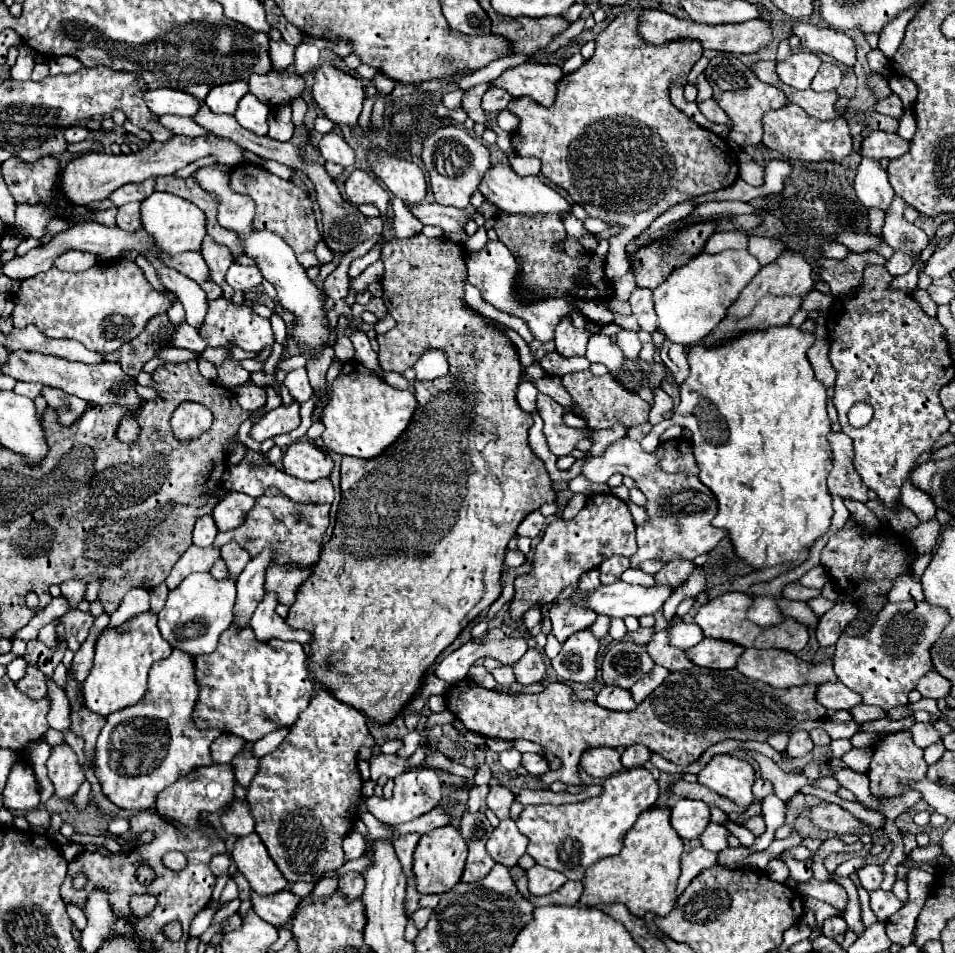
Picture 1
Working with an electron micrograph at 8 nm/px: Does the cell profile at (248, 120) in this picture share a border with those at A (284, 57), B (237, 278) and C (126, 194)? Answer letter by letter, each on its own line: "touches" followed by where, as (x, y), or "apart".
A: apart
B: apart
C: apart

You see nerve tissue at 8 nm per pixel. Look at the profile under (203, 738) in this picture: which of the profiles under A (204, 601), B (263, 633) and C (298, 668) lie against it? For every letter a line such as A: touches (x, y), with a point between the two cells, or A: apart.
A: touches (182, 650)
B: apart
C: touches (200, 727)

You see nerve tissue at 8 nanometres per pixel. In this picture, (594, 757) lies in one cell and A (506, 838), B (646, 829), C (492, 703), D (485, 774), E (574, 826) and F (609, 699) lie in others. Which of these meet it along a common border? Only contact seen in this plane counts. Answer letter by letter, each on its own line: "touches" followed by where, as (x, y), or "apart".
A: apart
B: apart
C: touches (596, 747)
D: apart
E: touches (614, 775)
F: apart

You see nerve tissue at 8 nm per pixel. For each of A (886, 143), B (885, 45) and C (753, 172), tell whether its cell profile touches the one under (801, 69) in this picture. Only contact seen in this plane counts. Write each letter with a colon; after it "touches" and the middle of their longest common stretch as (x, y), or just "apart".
A: apart
B: apart
C: apart

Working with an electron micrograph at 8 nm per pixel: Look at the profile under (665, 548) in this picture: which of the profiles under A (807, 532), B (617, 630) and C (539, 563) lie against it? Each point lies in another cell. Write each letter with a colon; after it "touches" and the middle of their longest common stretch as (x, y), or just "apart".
A: touches (716, 505)
B: apart
C: touches (636, 542)

